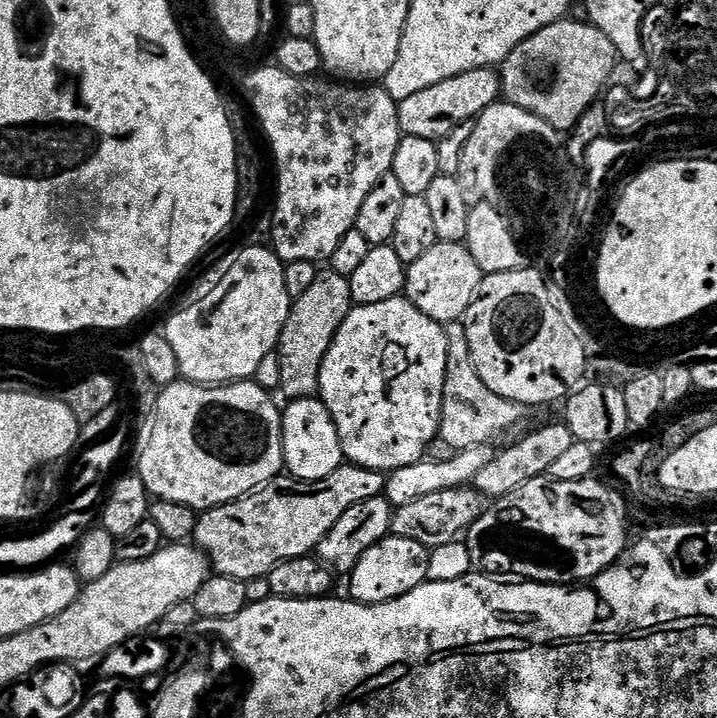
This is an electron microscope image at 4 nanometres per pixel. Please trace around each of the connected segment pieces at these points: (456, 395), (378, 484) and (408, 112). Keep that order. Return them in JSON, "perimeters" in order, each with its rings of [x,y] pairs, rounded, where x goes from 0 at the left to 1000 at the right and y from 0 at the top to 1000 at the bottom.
{"perimeters":[[[[637,448],[623,453],[625,464],[625,525],[619,539],[619,564],[614,581],[612,611],[628,616],[637,627],[658,618],[686,618],[690,607],[714,596],[734,574],[732,564],[718,563],[699,552],[690,552],[672,532],[658,507],[658,494],[647,469],[647,453]]],[[[484,643],[466,655],[466,660],[448,669],[431,671],[386,666],[333,699],[289,709],[296,721],[287,724],[290,733],[272,738],[271,752],[278,767],[285,770],[294,795],[303,802],[328,804],[335,767],[346,769],[351,763],[349,753],[335,753],[335,730],[343,740],[351,741],[371,773],[385,774],[379,777],[396,777],[403,770],[407,774],[427,774],[432,766],[445,765],[449,749],[455,749],[466,727],[471,727],[471,721],[477,721],[488,705],[499,705],[499,699],[531,689],[537,667],[537,659],[501,652],[498,646]]],[[[690,93],[662,95],[633,109],[622,109],[622,114],[611,114],[611,120],[600,120],[583,131],[572,131],[572,136],[556,141],[555,175],[565,189],[614,198],[618,196],[618,189],[625,189],[635,181],[636,173],[644,171],[646,167],[662,167],[685,145],[696,141],[699,134],[699,102]]]]}

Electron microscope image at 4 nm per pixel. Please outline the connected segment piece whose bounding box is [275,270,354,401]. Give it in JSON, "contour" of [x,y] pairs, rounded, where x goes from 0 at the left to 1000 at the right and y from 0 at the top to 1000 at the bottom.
{"contour":[[[462,376],[442,377],[435,397],[409,416],[384,489],[384,494],[391,496],[391,540],[402,550],[403,558],[432,557],[445,547],[446,517],[455,487],[460,487],[460,476],[466,476],[492,428],[487,386]]]}

